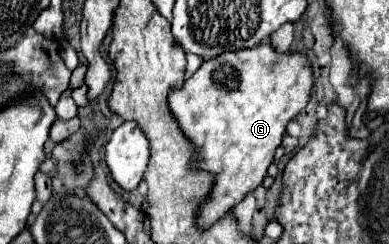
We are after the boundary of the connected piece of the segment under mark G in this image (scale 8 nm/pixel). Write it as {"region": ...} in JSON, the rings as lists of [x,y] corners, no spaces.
{"region":[[[271,42],[227,52],[205,60],[181,88],[169,94],[169,106],[185,136],[199,148],[197,166],[217,176],[215,186],[199,210],[199,228],[213,226],[235,208],[247,192],[261,186],[285,126],[309,102],[313,68],[301,52],[277,52]]]}

